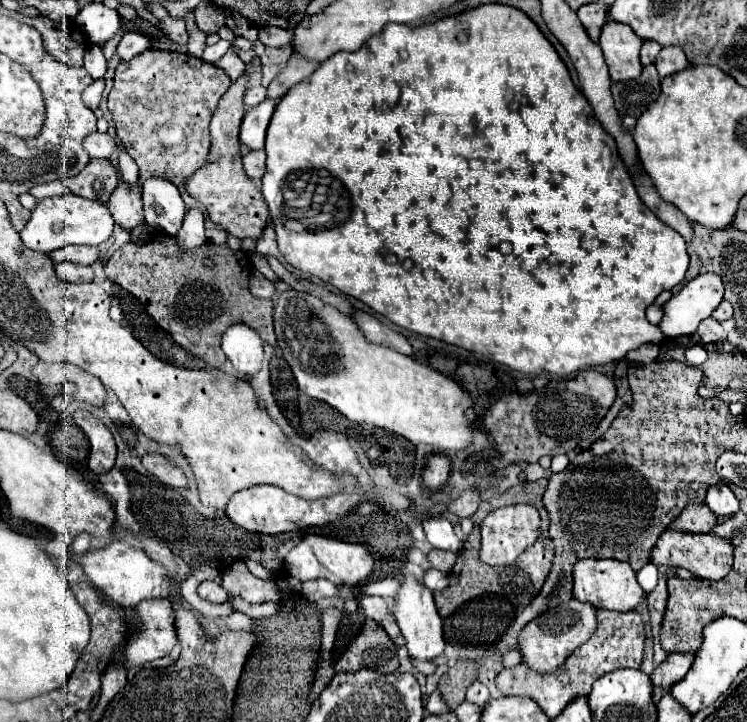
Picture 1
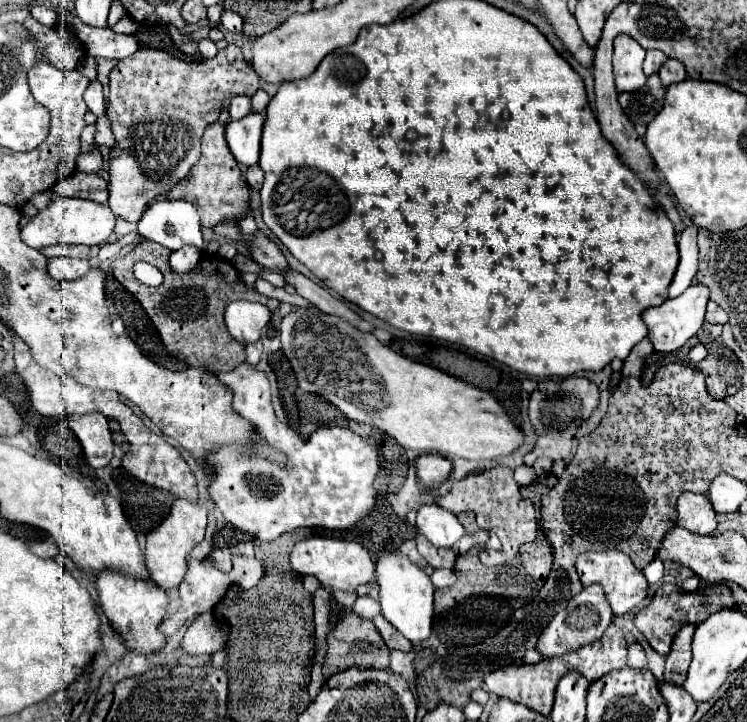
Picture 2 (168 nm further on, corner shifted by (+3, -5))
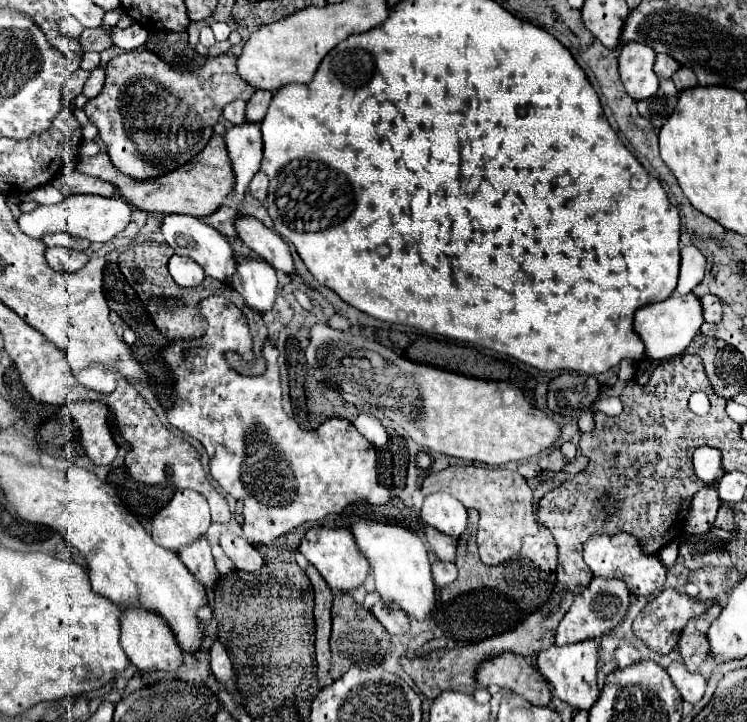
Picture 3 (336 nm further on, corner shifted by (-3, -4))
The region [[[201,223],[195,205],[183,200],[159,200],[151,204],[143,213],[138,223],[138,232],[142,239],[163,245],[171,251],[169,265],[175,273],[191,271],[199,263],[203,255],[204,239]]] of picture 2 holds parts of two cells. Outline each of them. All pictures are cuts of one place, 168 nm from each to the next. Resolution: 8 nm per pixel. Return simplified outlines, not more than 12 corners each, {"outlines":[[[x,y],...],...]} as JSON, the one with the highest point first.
{"outlines":[[[151,204],[138,223],[142,239],[170,251],[202,250],[195,205]],[[185,244],[171,251],[169,265],[175,273],[191,271],[203,250]]]}

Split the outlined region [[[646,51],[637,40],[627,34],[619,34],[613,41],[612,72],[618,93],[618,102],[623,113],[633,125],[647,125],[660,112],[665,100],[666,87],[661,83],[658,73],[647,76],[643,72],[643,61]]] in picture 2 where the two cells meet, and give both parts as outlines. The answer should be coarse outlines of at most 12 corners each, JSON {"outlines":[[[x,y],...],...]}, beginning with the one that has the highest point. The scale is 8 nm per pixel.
{"outlines":[[[619,34],[613,41],[612,72],[617,93],[645,85],[646,51]],[[658,73],[637,91],[618,93],[633,125],[647,125],[663,107]]]}

